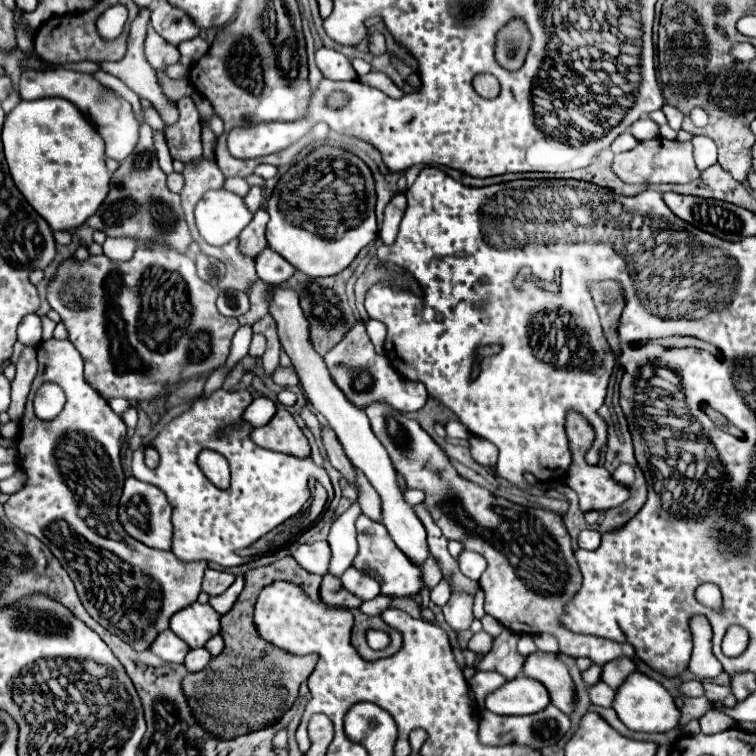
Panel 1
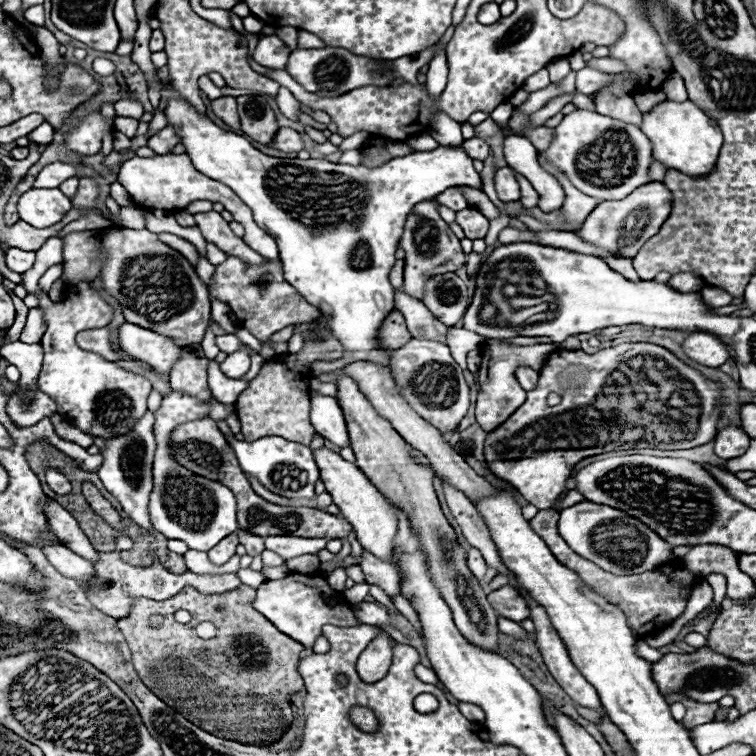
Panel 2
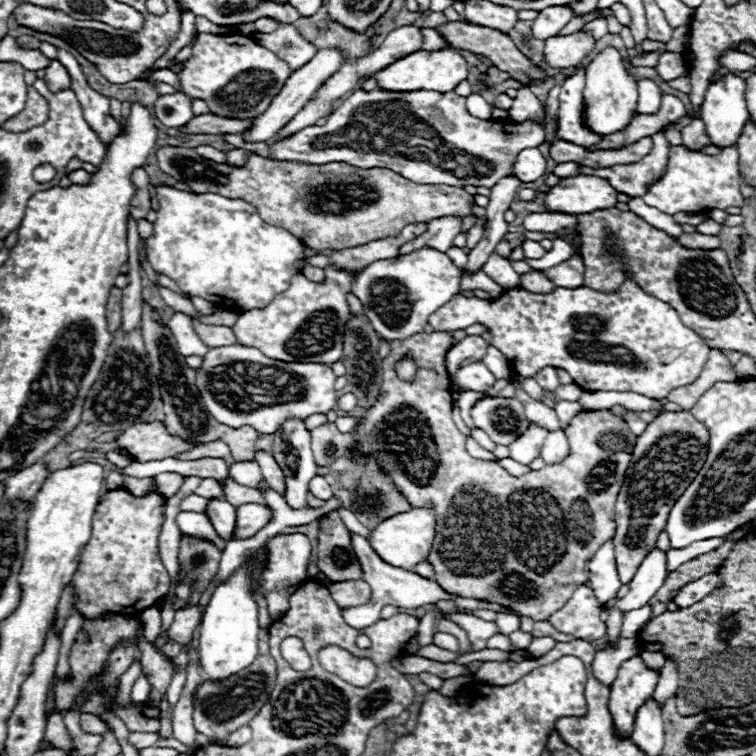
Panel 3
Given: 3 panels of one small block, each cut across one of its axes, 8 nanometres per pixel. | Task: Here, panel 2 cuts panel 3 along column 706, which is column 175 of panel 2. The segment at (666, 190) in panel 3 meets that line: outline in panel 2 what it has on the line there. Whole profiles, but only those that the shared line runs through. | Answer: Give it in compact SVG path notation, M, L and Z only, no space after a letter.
M164 154L164 156L154 156L154 158L134 156L122 164L122 168L118 172L118 182L128 190L128 194L132 196L132 200L138 206L154 208L154 210L180 210L180 208L186 208L190 202L196 202L196 200L220 202L234 216L234 220L244 226L246 234L242 236L242 240L252 250L256 250L258 254L262 254L268 260L278 258L278 248L276 248L274 238L256 226L256 222L252 218L252 210L228 186L200 174L192 166L188 154Z

